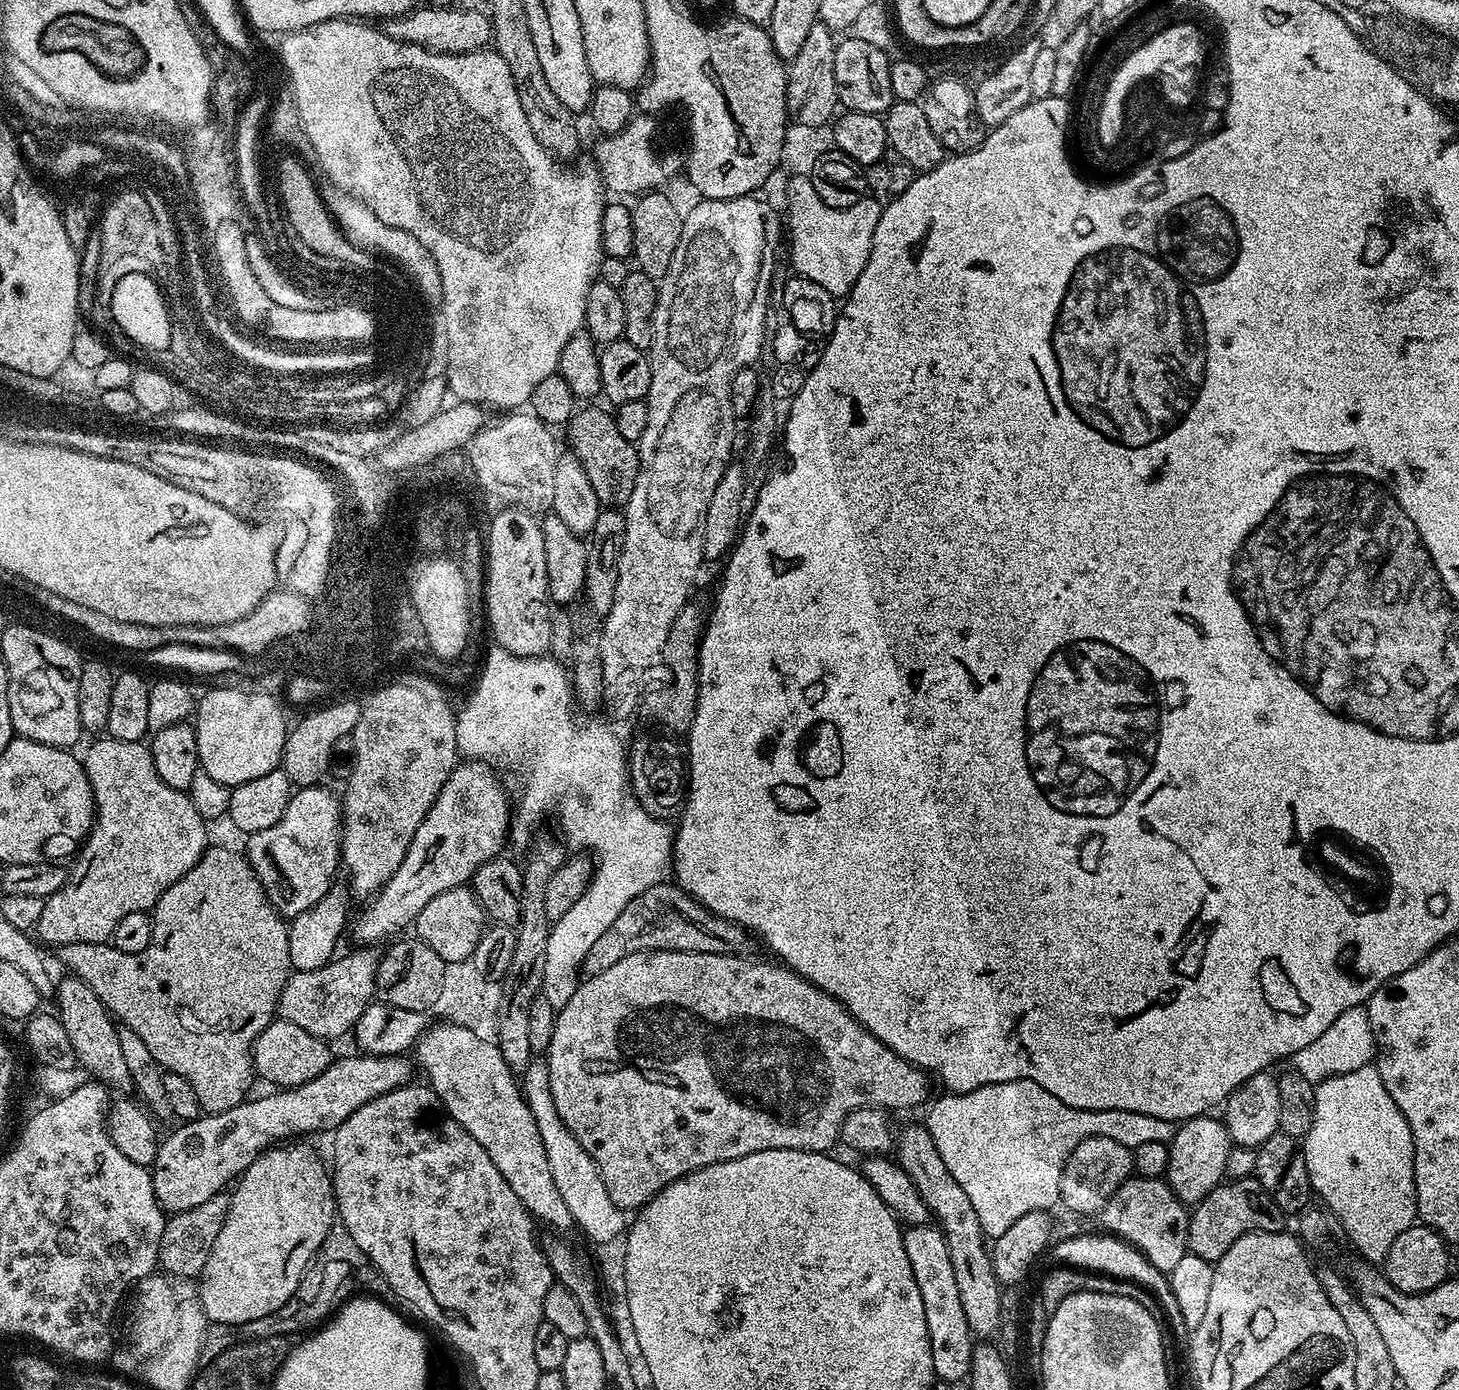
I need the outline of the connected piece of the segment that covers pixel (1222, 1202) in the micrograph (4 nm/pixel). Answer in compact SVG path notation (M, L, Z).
M1225 1179L1191 1209L1188 1217L1188 1250L1191 1255L1215 1262L1226 1254L1226 1250L1230 1250L1230 1246L1234 1246L1234 1242L1238 1242L1238 1238L1246 1234L1285 1231L1284 1220L1284 1211L1257 1180Z

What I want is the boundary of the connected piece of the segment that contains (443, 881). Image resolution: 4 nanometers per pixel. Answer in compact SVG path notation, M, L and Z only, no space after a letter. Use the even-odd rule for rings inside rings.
M483 760L457 763L434 806L422 818L422 826L414 833L414 842L410 842L402 866L394 870L390 882L365 903L368 905L357 916L355 913L350 936L352 932L357 945L380 946L399 937L403 928L411 929L415 925L418 914L438 894L465 887L482 862L490 862L490 858L505 851L514 808L510 800L508 804L504 784L492 768L495 767Z

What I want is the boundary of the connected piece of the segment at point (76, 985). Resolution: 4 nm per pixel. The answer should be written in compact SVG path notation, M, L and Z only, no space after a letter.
M75 978L61 979L56 985L55 1011L60 1017L62 1026L66 1026L66 1034L70 1034L70 1043L74 1045L77 1065L89 1072L89 1077L95 1078L105 1086L129 1083L125 1059L119 1045L117 1021L109 1015L108 1007L94 994L94 990L84 980Z

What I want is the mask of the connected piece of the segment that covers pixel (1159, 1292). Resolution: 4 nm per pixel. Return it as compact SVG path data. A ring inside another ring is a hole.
M1082 1234L1062 1240L1056 1246L1054 1244L1050 1250L1053 1258L1056 1260L1054 1262L1067 1267L1082 1268L1092 1272L1104 1273L1107 1276L1118 1277L1120 1280L1128 1280L1132 1284L1145 1288L1156 1297L1161 1309L1164 1308L1173 1332L1178 1336L1186 1336L1188 1329L1185 1326L1185 1320L1182 1318L1182 1310L1178 1309L1178 1300L1174 1297L1168 1276L1158 1270L1132 1244L1128 1244L1121 1238L1111 1234L1102 1234L1100 1236L1096 1234Z

